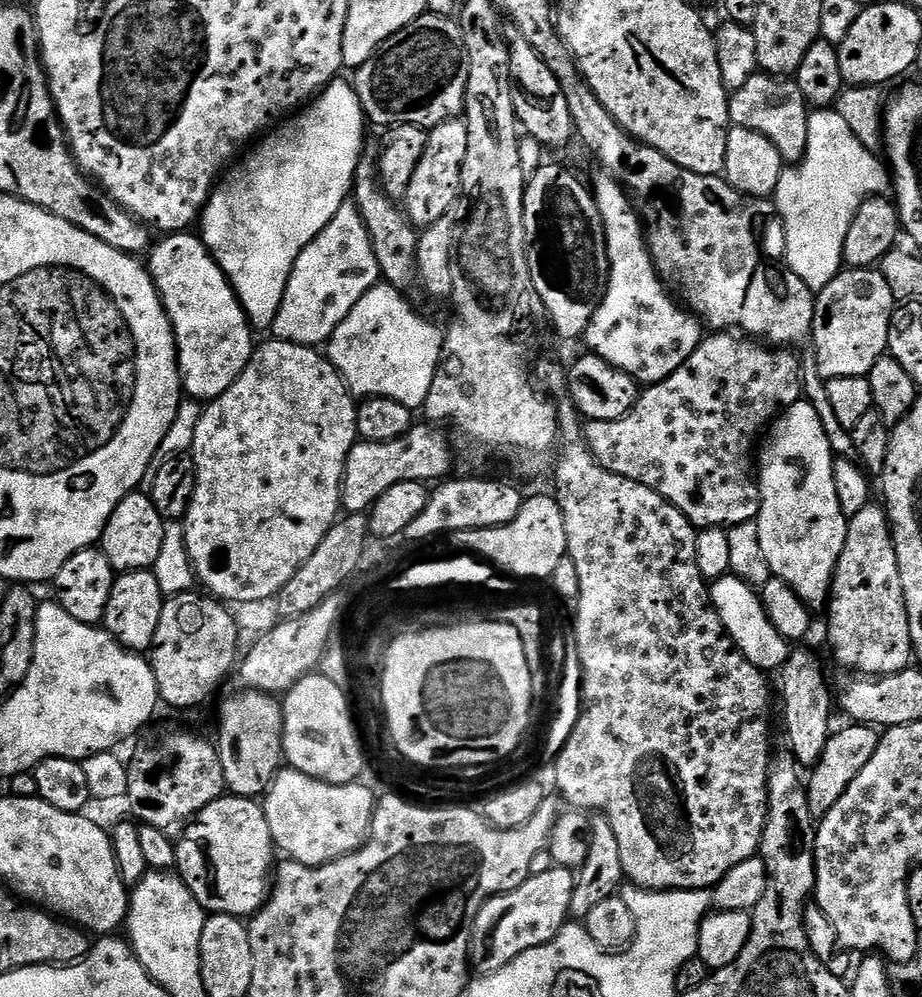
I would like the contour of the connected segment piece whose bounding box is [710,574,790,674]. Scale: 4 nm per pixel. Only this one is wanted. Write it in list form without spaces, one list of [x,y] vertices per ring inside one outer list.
[[[729,574],[720,580],[711,581],[710,591],[712,606],[720,615],[725,632],[736,643],[736,649],[744,655],[745,660],[768,674],[783,668],[784,663],[788,661],[790,644],[782,638],[782,634],[778,634],[778,630],[774,630],[757,589],[739,577]]]

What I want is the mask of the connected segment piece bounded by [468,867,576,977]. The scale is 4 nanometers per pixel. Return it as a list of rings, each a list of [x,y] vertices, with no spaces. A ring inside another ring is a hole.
[[[552,867],[544,874],[529,876],[514,890],[491,896],[472,923],[472,937],[468,943],[471,971],[477,977],[489,976],[514,962],[518,954],[549,944],[569,923],[570,898],[574,898],[575,885],[573,869]]]

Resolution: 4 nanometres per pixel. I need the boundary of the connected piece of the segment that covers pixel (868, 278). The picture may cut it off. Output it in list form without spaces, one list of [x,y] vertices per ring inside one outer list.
[[[848,268],[842,270],[816,296],[816,309],[812,323],[810,344],[816,347],[814,363],[820,375],[833,380],[839,376],[867,376],[868,371],[888,350],[890,318],[898,307],[886,278],[879,270],[872,268]]]

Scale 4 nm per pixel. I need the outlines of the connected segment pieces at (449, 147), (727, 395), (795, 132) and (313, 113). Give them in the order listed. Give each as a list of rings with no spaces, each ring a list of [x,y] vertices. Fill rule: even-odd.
[[[463,119],[447,120],[428,132],[426,150],[416,163],[414,178],[410,178],[410,186],[402,197],[402,208],[409,221],[417,229],[429,228],[438,222],[457,203],[462,193],[462,162],[466,162],[466,126]]]
[[[736,334],[708,335],[701,339],[694,354],[690,354],[690,358],[686,358],[684,365],[678,370],[674,370],[674,374],[670,374],[670,378],[657,384],[647,385],[637,395],[636,405],[626,415],[617,420],[589,420],[583,425],[582,431],[584,440],[588,443],[588,449],[592,452],[592,457],[606,470],[610,470],[622,478],[630,478],[634,482],[654,490],[663,500],[670,501],[678,510],[682,510],[682,514],[686,514],[686,518],[691,524],[695,524],[697,529],[722,528],[729,530],[736,524],[755,521],[760,514],[760,490],[757,477],[754,475],[752,447],[755,446],[756,435],[760,431],[761,435],[785,408],[802,399],[802,364],[801,361],[796,361],[796,356],[792,353],[795,351],[792,350],[773,350],[755,339],[741,338]]]
[[[755,74],[741,89],[731,93],[728,119],[735,127],[754,130],[778,148],[785,162],[798,162],[806,148],[806,126],[810,105],[804,101],[795,79]]]
[[[337,78],[327,84],[307,107],[269,131],[255,145],[257,148],[253,147],[247,153],[249,156],[240,165],[237,163],[212,189],[212,195],[198,221],[198,232],[228,283],[236,291],[236,297],[248,315],[248,323],[257,333],[267,333],[271,329],[282,306],[294,262],[302,250],[306,250],[306,246],[310,246],[310,242],[314,242],[314,238],[326,230],[340,207],[349,203],[356,166],[366,150],[364,124],[364,108],[360,105],[355,87],[349,81],[347,84],[344,78]]]

